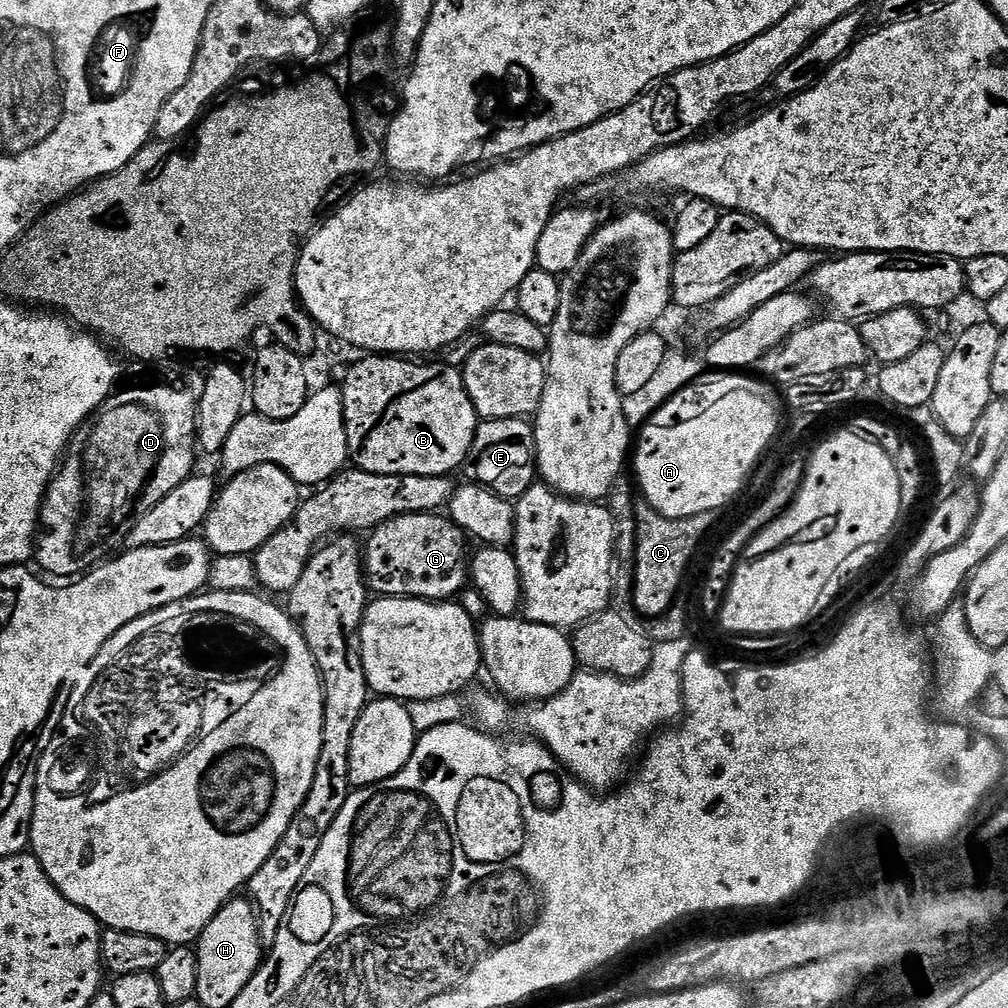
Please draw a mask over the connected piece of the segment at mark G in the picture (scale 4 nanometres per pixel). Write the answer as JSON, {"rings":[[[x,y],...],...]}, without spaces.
{"rings":[[[419,512],[395,516],[393,520],[387,520],[385,524],[371,529],[368,538],[368,545],[365,543],[362,548],[362,563],[367,587],[377,597],[412,596],[415,600],[448,602],[459,597],[469,583],[470,552],[464,549],[466,536],[447,515]]]}

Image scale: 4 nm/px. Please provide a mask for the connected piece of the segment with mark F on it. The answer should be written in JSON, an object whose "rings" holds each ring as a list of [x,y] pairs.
{"rings":[[[140,12],[140,16],[112,16],[112,20],[96,32],[96,40],[92,40],[92,48],[88,48],[88,60],[84,60],[84,84],[88,84],[92,104],[116,104],[116,100],[124,100],[124,96],[132,92],[136,68],[140,68],[140,52],[144,52],[148,36],[152,36],[152,24],[148,24],[144,12]]]}

